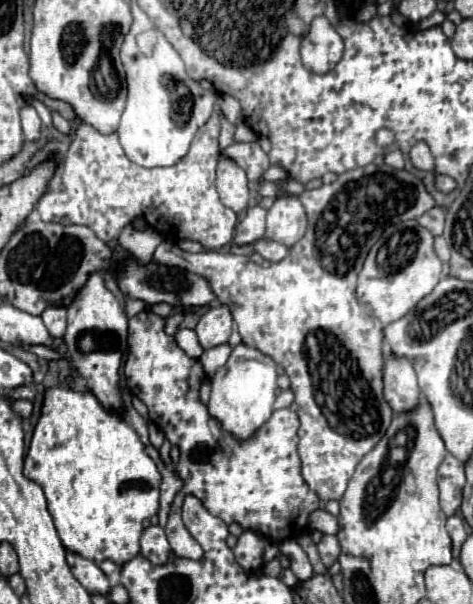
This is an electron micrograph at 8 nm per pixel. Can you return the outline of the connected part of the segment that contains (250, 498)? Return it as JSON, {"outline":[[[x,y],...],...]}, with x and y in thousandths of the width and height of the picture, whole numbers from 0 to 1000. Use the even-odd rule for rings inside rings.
{"outline":[[[317,510],[271,530],[271,593],[262,599],[262,623],[275,649],[313,672],[315,695],[336,709],[353,709],[355,719],[366,717],[366,733],[381,742],[381,762],[368,781],[389,805],[364,831],[351,868],[364,914],[406,927],[425,927],[431,921],[425,904],[385,873],[381,841],[393,818],[423,825],[444,851],[478,868],[503,864],[516,877],[545,881],[575,897],[634,887],[651,871],[655,851],[677,841],[677,828],[634,785],[626,745],[634,709],[630,685],[613,675],[579,679],[537,722],[524,728],[495,725],[440,685],[436,669],[423,662],[423,636],[431,629],[423,596],[402,593],[347,543],[351,526],[338,526]]]}

